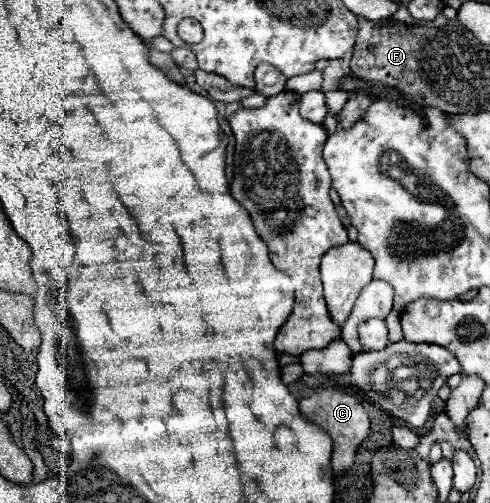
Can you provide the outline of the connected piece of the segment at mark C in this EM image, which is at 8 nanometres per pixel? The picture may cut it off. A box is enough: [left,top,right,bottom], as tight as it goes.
[299,388,369,472]

